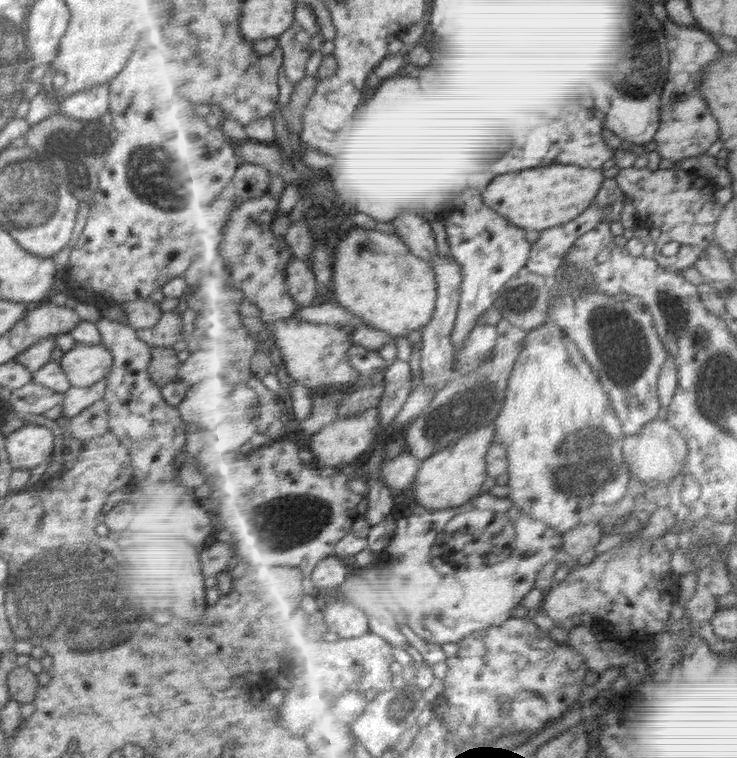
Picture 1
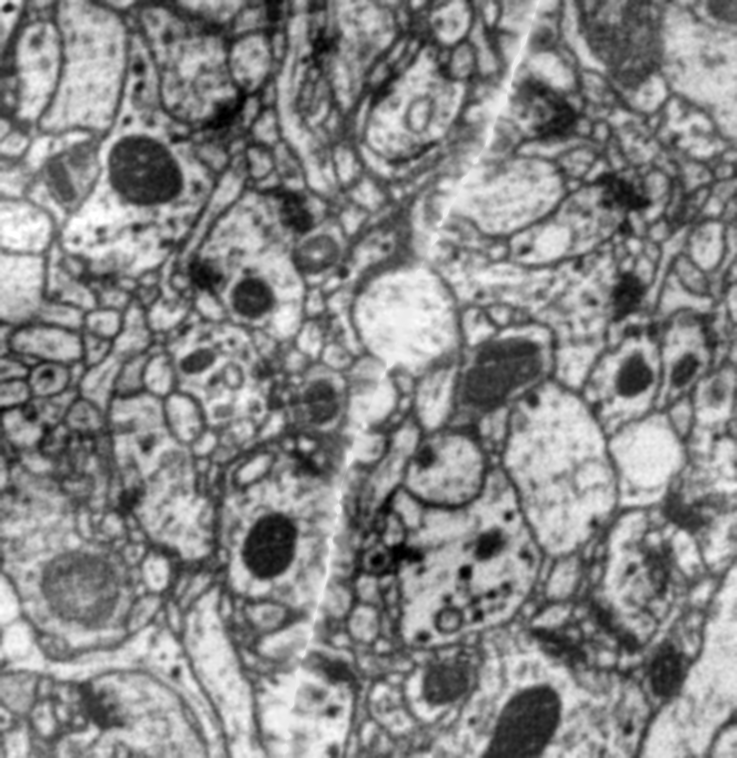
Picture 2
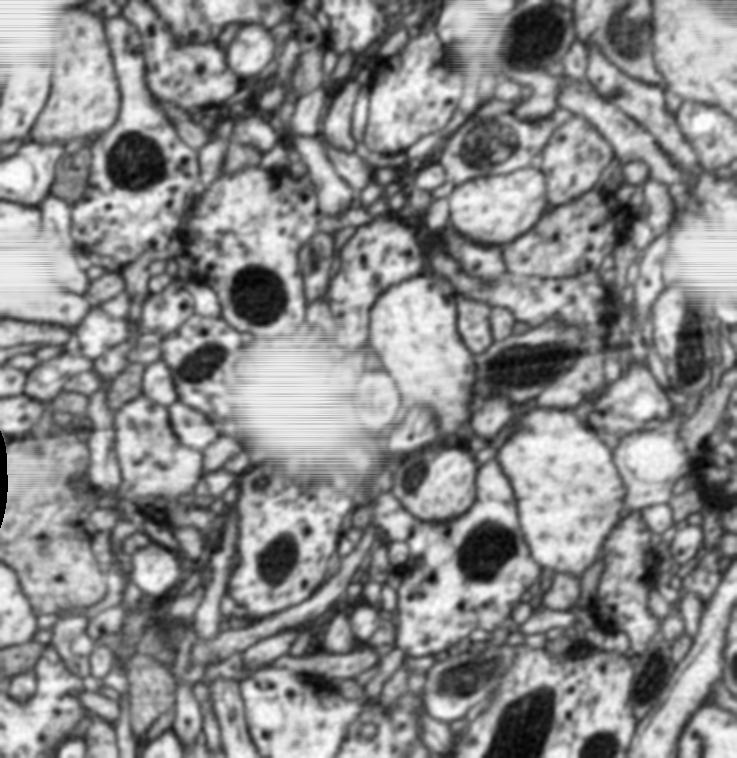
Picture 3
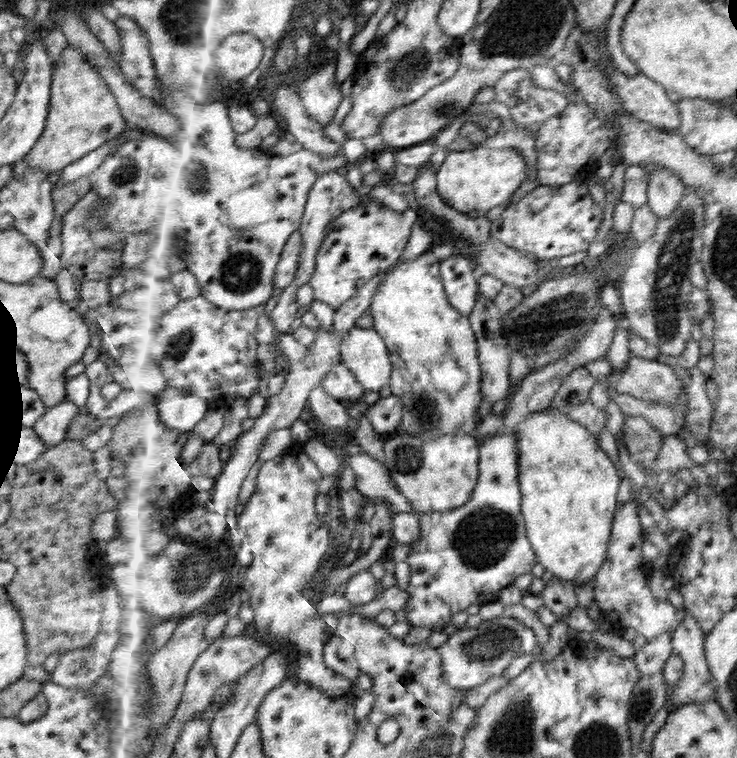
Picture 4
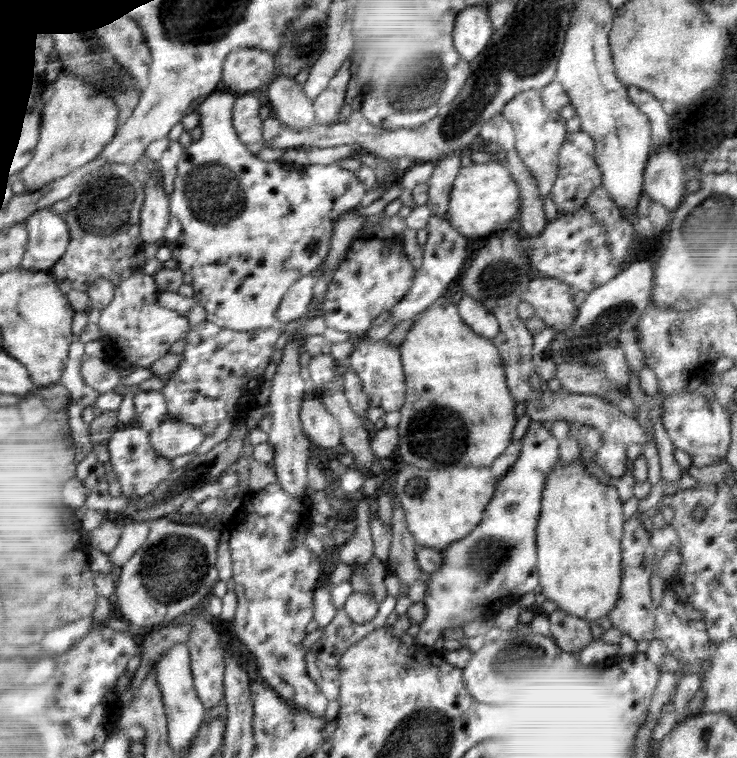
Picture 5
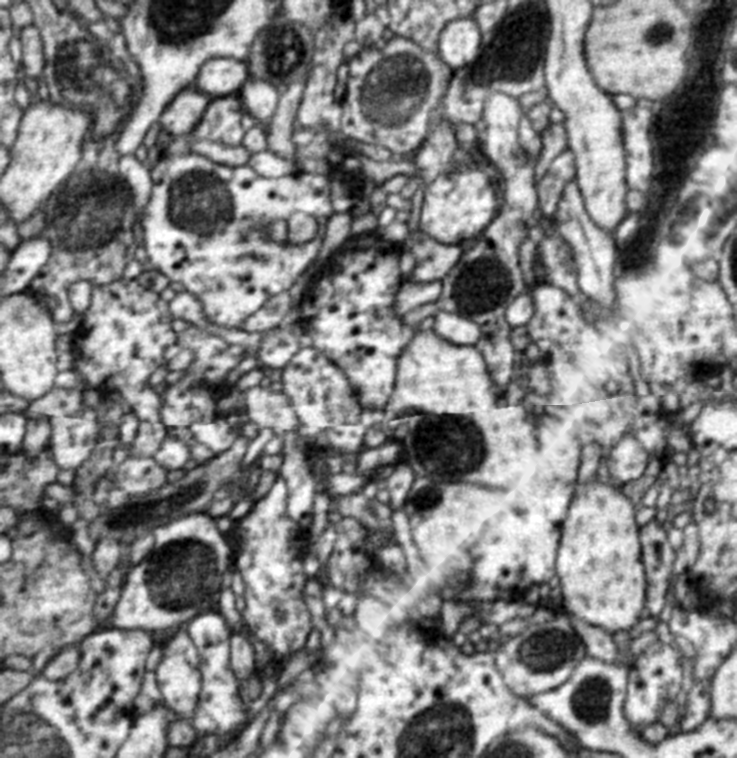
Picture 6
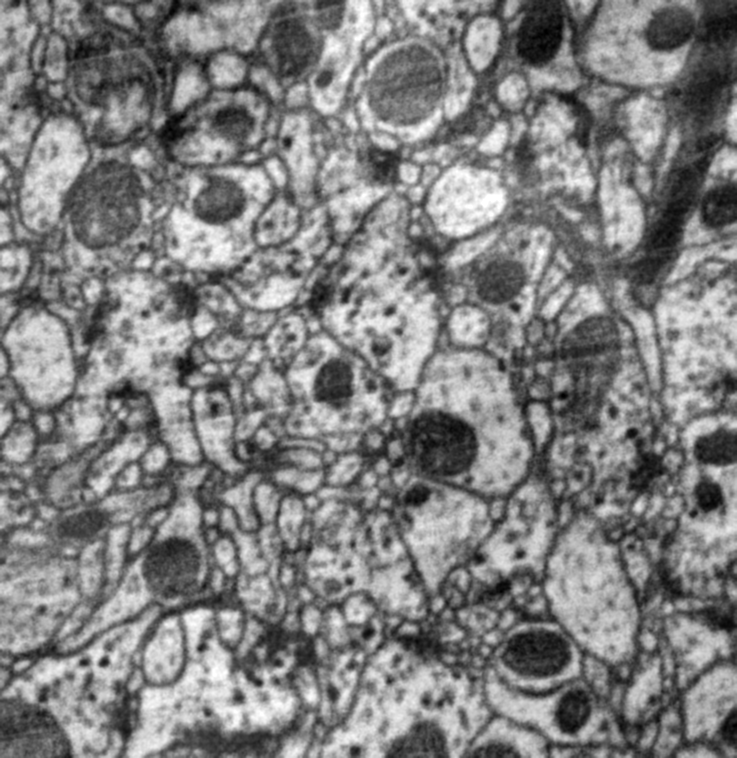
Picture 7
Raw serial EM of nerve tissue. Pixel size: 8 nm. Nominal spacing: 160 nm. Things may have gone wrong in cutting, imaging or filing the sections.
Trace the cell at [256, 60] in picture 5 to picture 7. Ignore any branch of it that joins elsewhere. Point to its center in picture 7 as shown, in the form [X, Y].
[227, 70]

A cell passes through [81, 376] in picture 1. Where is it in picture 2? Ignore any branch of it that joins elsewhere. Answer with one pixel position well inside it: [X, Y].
[54, 345]

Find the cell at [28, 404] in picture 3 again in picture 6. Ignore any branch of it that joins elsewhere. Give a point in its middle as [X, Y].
[3, 438]

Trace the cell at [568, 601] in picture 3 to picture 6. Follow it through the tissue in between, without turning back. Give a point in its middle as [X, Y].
[599, 643]

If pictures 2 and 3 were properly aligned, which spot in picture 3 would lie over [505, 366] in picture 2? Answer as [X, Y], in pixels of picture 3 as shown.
[495, 376]

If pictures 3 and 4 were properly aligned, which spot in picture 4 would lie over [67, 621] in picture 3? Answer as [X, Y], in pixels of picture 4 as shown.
[74, 659]

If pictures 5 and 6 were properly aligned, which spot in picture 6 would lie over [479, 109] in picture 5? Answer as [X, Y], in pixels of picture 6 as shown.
[461, 115]

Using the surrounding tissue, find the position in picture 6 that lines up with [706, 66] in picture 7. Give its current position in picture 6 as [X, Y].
[688, 72]

